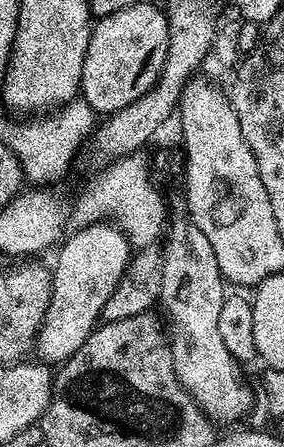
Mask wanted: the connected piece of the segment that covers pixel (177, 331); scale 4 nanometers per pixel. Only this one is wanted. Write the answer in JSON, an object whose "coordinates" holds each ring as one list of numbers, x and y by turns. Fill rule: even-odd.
{"coordinates":[[183,196,170,201,170,224,162,241,164,267,159,308,164,308,166,332,172,346,174,371,180,386,213,422,240,421,252,405,252,389,244,382,241,362,226,351,218,332,218,314,226,296,226,282,206,235,186,212],[168,316,168,317,167,317]]}

